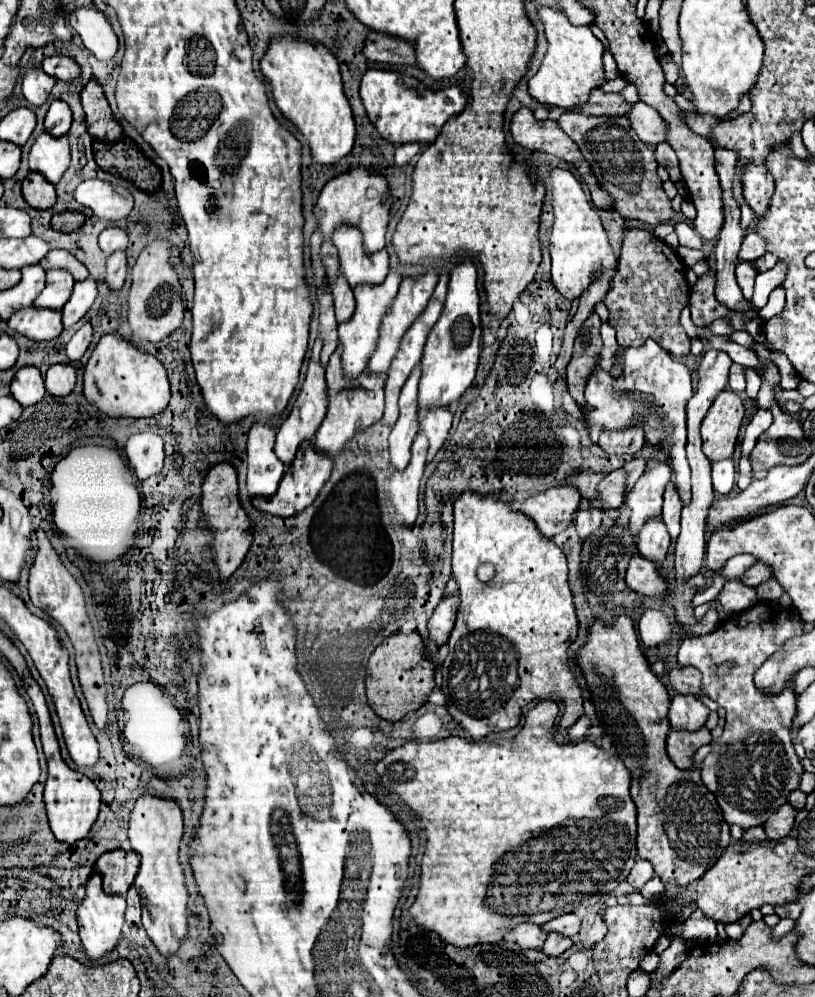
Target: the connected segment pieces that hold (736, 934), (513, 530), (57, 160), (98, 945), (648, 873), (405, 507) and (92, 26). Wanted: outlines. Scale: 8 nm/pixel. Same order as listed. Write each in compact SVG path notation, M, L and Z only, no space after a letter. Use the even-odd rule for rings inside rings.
M745 915L743 919L739 919L739 921L735 921L735 923L725 925L725 931L727 931L729 939L733 939L733 941L741 939L741 937L743 937L743 933L745 933L745 929L749 927L749 923L751 923L751 921L753 921L753 919L751 919L751 915Z
M465 489L459 499L455 501L455 533L453 533L453 577L457 579L457 585L459 585L459 595L461 595L461 605L459 605L459 613L457 613L457 623L455 623L455 629L451 631L451 637L449 637L449 653L447 653L447 659L443 661L443 667L441 667L441 691L445 693L447 697L447 709L449 713L453 715L453 719L475 739L483 739L485 735L493 733L493 731L505 731L505 729L513 729L517 727L519 719L521 719L521 713L523 709L535 701L535 699L547 699L547 697L557 697L561 699L561 703L565 705L565 727L573 725L579 715L583 715L583 691L581 687L577 685L575 681L575 675L569 667L569 655L567 655L567 649L571 645L571 641L577 637L577 615L575 615L575 607L573 607L573 597L571 597L571 589L569 589L569 581L567 581L567 559L565 559L565 553L547 537L543 537L539 531L537 531L537 525L525 517L525 513L521 511L515 511L511 509L509 503L505 503L501 499L503 491L493 491L489 495L481 495L481 493L475 493L471 489ZM481 563L493 563L495 569L497 569L497 575L491 583L481 583L477 579L477 567Z
M43 131L31 147L29 153L29 167L31 171L39 171L51 181L53 185L63 177L71 161L69 151L69 137L51 137Z
M93 873L87 883L85 883L85 899L77 907L77 921L79 921L79 935L85 947L85 953L89 959L99 959L107 951L111 951L119 937L121 937L121 927L125 921L125 899L121 895L107 895L101 889L101 875Z
M639 859L637 863L635 863L635 867L631 869L631 873L629 873L629 877L627 877L627 881L639 891L649 879L653 879L653 867L647 863L647 861L643 861L643 859Z
M417 435L413 441L413 457L403 471L395 471L391 475L391 501L397 513L401 513L407 525L413 525L419 511L419 483L425 469L425 455L427 455L429 441L425 435Z
M77 7L73 11L75 15L75 21L71 21L73 29L81 35L83 39L83 45L97 57L97 59L111 59L115 53L117 53L117 35L109 23L109 19L105 17L103 11L95 9L95 7Z

